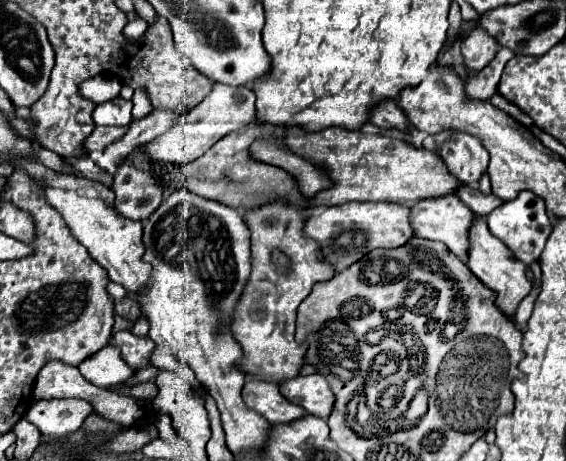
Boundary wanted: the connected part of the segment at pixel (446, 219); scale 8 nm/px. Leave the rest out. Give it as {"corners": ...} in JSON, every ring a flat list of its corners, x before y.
{"corners":[[458,195,424,199,412,207,412,225,414,225,416,237,430,239,430,241,442,241,460,259,466,259,468,255,468,249,470,249,468,233,470,233,472,223,474,223,474,213,458,199]]}

